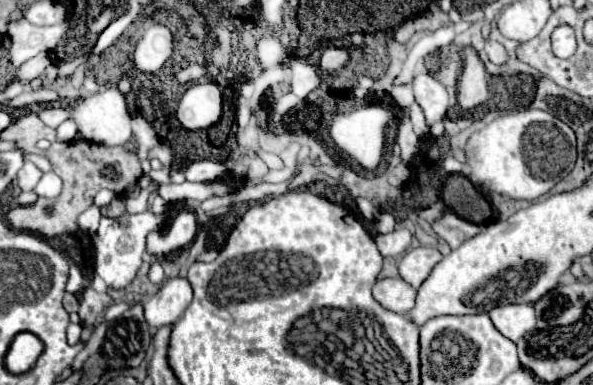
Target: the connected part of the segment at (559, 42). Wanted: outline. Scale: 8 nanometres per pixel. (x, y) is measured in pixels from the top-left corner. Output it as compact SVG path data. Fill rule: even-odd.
M558 25L552 33L552 51L556 57L570 57L576 51L576 37L570 25Z

